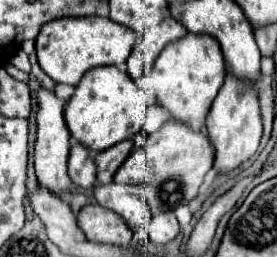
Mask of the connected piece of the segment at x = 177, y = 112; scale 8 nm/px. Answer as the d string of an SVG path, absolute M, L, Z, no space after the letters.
M187 33L185 37L171 41L151 69L153 91L157 103L163 105L173 119L187 123L193 131L201 131L205 125L205 117L213 99L217 97L223 79L225 79L225 59L221 59L221 47L211 35L193 35Z

